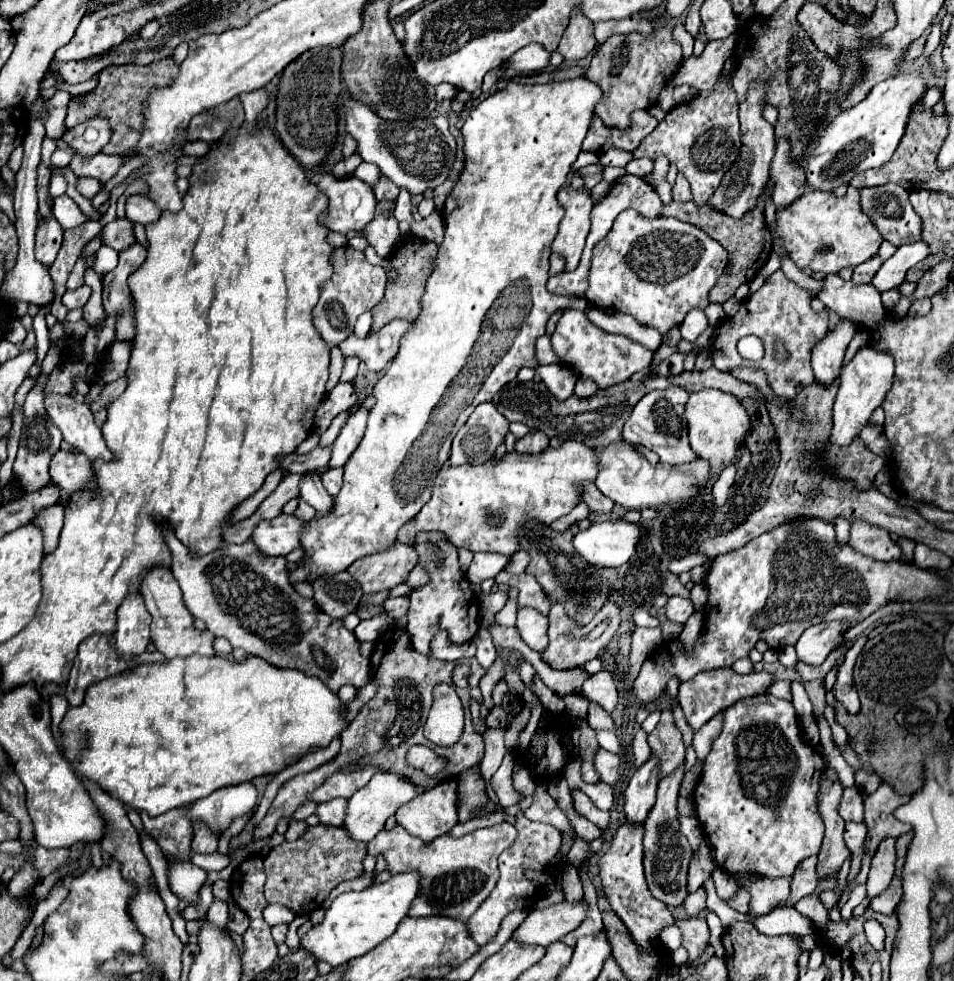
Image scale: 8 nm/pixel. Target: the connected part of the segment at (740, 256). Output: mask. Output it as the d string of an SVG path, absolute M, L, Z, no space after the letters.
M765 193L761 195L761 201L757 203L757 209L753 213L747 213L741 221L733 221L731 217L725 217L723 213L717 213L709 205L697 207L693 203L677 203L677 201L671 201L661 211L661 217L675 217L679 221L685 221L685 223L697 227L697 229L703 229L711 239L719 241L727 249L727 253L731 255L731 273L729 275L723 273L721 281L717 281L715 289L711 291L711 301L713 303L725 303L729 297L733 297L739 285L749 283L761 271L761 267L765 265L769 253L773 251L773 247L771 247L771 235L765 231L763 201L765 201Z

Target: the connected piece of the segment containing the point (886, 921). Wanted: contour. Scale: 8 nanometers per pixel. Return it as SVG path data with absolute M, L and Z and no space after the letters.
M867 907L867 919L869 917L873 917L873 919L877 919L883 927L885 927L885 933L887 933L887 943L893 943L893 939L895 939L895 927L899 927L899 919L897 919L897 913L893 913L893 915L883 915L883 913L875 913L871 907Z

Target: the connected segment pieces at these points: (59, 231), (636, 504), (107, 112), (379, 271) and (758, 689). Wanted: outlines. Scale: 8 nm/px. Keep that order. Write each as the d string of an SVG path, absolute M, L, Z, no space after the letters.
M39 215L35 259L45 267L51 267L61 249L61 243L63 243L63 227L57 223L57 219L53 215L50 217Z
M619 441L613 445L597 447L595 449L599 457L599 473L595 477L597 489L607 495L613 503L623 505L625 509L641 509L641 507L657 507L667 503L683 503L691 495L695 495L697 485L705 483L709 479L709 463L705 459L693 461L689 465L651 465L637 449L635 445L627 441Z
M171 57L165 61L155 61L153 65L119 65L119 67L103 69L99 75L97 89L91 91L93 97L89 97L89 101L85 105L77 105L77 101L69 103L69 113L67 113L65 125L71 129L73 125L79 125L93 115L101 115L101 117L109 119L111 129L113 129L111 141L103 149L103 153L107 153L107 155L133 153L133 145L137 143L137 137L139 137L141 125L143 125L141 109L143 109L145 97L149 97L149 91L153 87L165 87L167 81L171 81L177 75L177 69L179 69L179 65Z
M351 247L335 249L331 253L331 265L333 275L321 285L319 303L313 307L313 325L329 345L339 345L341 341L345 341L345 337L349 337L349 333L353 333L357 317L373 309L381 301L387 283L387 273L383 267L371 265L365 259L363 251L355 251Z
M715 669L715 671L698 673L693 679L681 683L677 697L679 697L681 709L683 709L683 715L685 715L687 723L689 723L689 727L693 731L699 731L711 717L715 717L717 713L721 713L727 707L735 705L739 699L767 693L771 683L773 683L773 677L771 677L771 673L765 673L765 671L739 675L733 669Z

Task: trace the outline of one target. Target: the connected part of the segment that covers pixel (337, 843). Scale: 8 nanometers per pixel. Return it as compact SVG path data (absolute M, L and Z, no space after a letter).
M325 825L309 827L297 841L281 843L273 847L271 853L263 859L267 883L265 899L267 903L281 903L293 913L313 913L329 897L331 889L339 883L357 879L363 875L363 859L367 855L367 843L353 841L347 837L343 827L325 829Z

